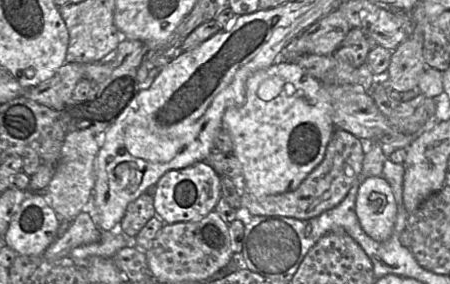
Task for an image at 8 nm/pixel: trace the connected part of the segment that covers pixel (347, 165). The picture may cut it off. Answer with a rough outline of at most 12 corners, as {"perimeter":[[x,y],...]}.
{"perimeter":[[335,128],[323,160],[297,189],[256,197],[252,216],[317,217],[362,171],[362,140]]}

